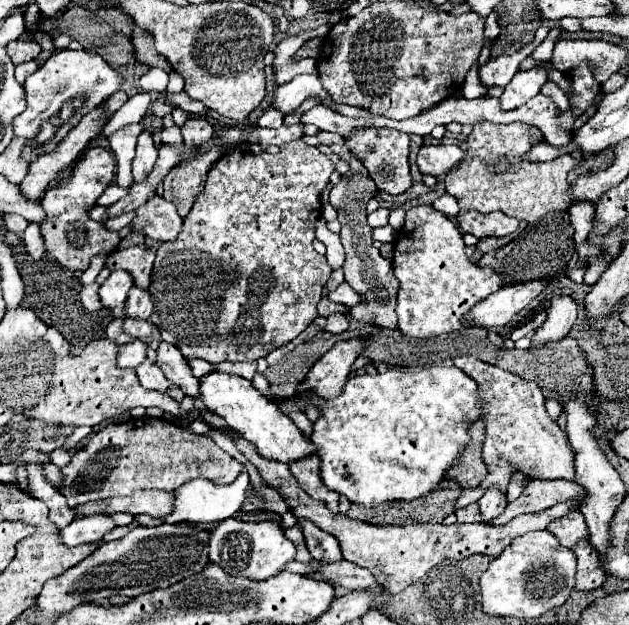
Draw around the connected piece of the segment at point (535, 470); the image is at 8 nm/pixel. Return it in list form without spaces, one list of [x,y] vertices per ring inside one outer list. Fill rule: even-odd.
[[[458,357],[454,365],[478,383],[478,397],[482,401],[480,419],[484,419],[486,425],[482,457],[488,467],[488,475],[480,483],[482,489],[496,487],[508,493],[508,481],[516,469],[526,471],[534,479],[576,479],[574,451],[568,435],[546,413],[542,389],[534,381],[524,381],[510,371],[474,357]],[[498,463],[502,463],[502,467],[498,467]]]

